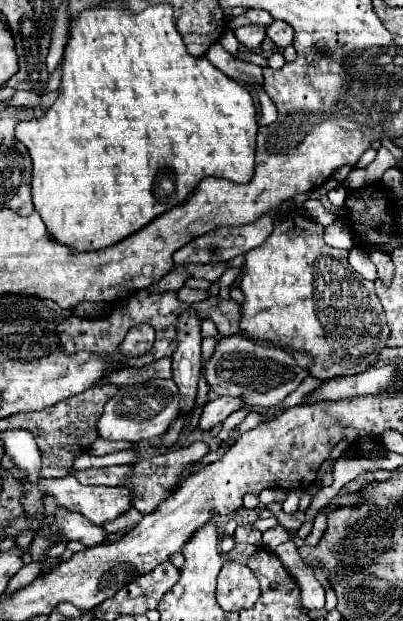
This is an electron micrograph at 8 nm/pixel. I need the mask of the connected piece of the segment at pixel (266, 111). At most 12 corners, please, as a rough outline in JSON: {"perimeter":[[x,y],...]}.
{"perimeter":[[255,87],[261,103],[261,125],[277,119],[277,107],[263,87]]}

